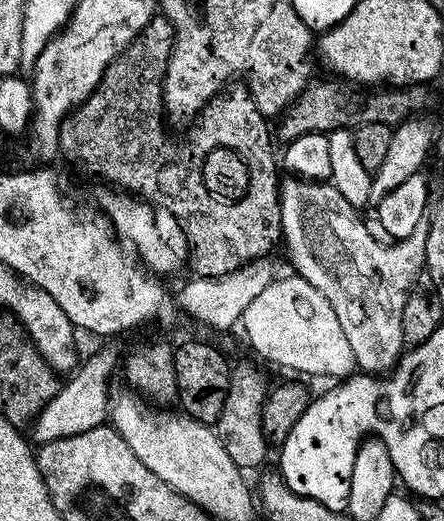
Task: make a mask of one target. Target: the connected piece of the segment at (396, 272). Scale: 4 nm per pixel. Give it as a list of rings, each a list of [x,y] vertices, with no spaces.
[[[288,177],[280,183],[280,234],[282,247],[288,250],[288,259],[292,262],[291,270],[330,301],[330,309],[334,309],[334,317],[338,317],[346,341],[350,341],[356,367],[361,372],[380,377],[395,368],[405,350],[402,305],[406,305],[408,292],[425,270],[426,241],[420,233],[395,241],[375,239],[371,229],[360,220],[360,214],[331,181]]]

